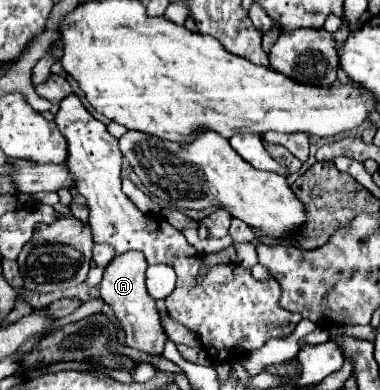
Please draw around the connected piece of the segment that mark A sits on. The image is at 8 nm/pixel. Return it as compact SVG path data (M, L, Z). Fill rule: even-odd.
M126 252L122 256L114 256L110 264L104 268L104 276L100 282L100 296L114 308L116 318L124 328L128 346L144 350L148 354L162 354L166 336L156 310L156 300L146 290L146 268L148 264L142 252Z

